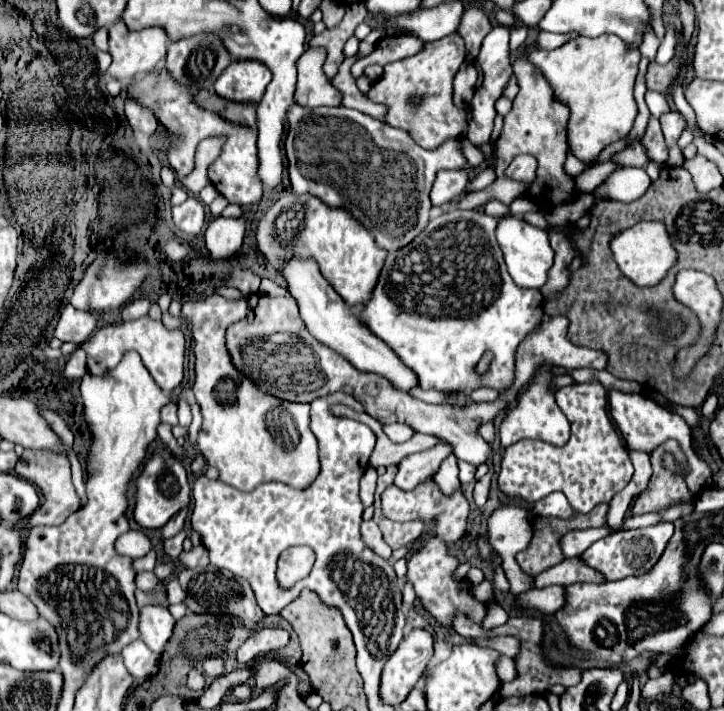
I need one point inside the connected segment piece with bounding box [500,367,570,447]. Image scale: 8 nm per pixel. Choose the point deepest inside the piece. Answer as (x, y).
(536, 416)

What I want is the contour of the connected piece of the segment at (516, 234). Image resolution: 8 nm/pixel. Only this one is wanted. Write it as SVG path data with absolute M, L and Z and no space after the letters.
M502 217L500 225L496 229L496 237L498 237L498 243L504 251L504 259L506 259L506 265L508 265L508 271L510 271L512 279L520 287L540 289L548 281L548 271L550 271L552 259L554 259L554 253L552 253L552 247L548 243L546 231L538 229L538 227L532 227L526 221L516 219L516 217Z

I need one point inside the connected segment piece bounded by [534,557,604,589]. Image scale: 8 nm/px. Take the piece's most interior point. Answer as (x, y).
(570, 571)

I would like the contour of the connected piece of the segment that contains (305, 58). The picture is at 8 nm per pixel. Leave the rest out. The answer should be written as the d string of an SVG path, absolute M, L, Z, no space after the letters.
M308 47L302 57L296 61L298 83L294 101L302 107L338 107L342 103L340 91L332 85L330 77L326 77L322 65L326 61L324 47Z

